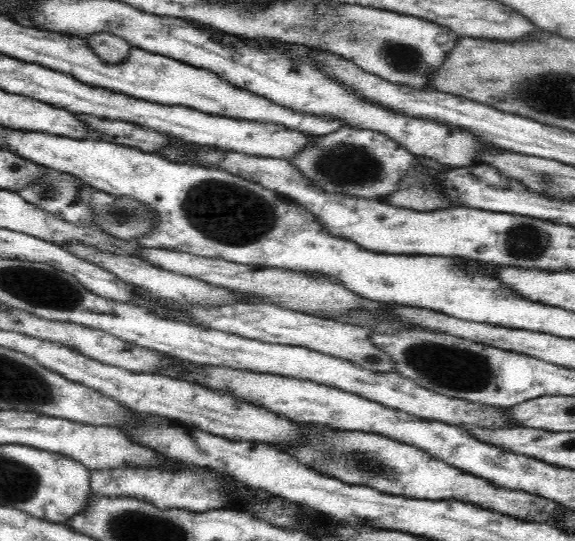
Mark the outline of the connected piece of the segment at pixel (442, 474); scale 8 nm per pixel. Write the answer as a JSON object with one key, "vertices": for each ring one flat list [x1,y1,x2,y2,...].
{"vertices":[[309,423,309,428,319,434,297,451,287,453,308,468,338,478,346,484,367,484,384,494,407,496,424,500,450,500,472,503,482,509,494,510,502,515,518,518,523,522,546,523,559,505,552,500,522,491,498,488,488,481,430,457,426,452,396,443,386,436,362,431,339,431,326,425]]}

